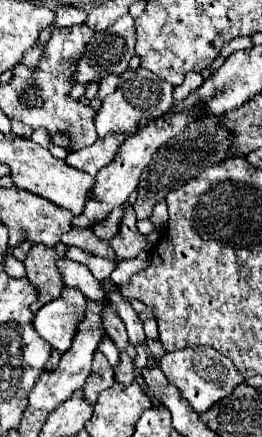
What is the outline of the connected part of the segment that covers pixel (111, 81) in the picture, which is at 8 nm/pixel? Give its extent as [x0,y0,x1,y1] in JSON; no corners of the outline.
[96,76,118,98]

